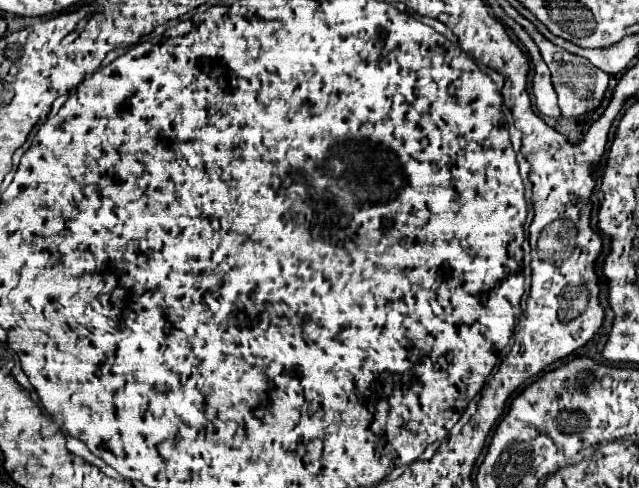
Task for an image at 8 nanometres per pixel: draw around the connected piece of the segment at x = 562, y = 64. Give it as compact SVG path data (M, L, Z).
M520 17L518 23L528 31L528 35L534 39L534 43L538 45L550 73L552 73L552 83L554 83L554 89L556 89L556 95L558 95L558 107L562 111L564 117L580 117L588 111L594 111L602 97L604 97L604 91L608 87L608 75L604 75L604 71L600 71L598 67L592 67L592 63L588 63L588 59L584 57L578 57L578 55L572 55L568 51L564 51L562 47L554 45L552 41L548 41L536 27L534 23L530 23L528 19Z

